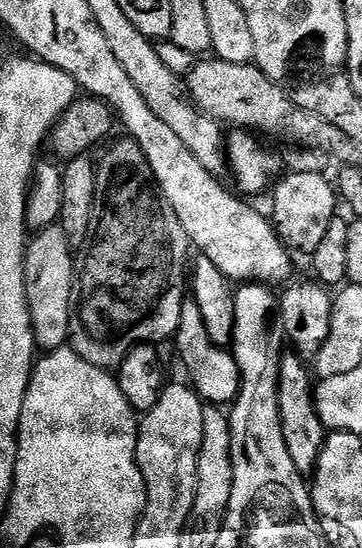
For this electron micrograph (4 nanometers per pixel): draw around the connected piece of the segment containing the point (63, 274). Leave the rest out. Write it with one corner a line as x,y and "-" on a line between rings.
59,225
36,232
41,243
26,244
24,259
25,292
32,319
34,344
44,352
55,351
68,342
71,293
75,278
75,255
67,242
67,233

